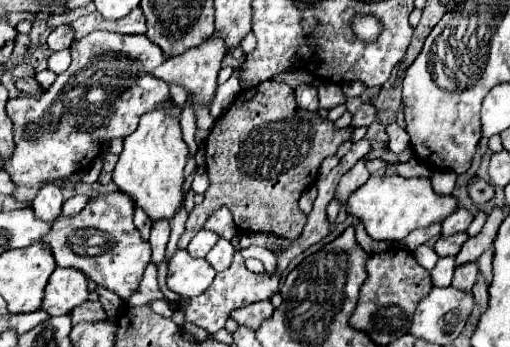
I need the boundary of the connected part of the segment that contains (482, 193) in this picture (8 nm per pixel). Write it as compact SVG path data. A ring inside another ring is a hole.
M476 178L474 182L468 184L468 194L470 194L472 202L476 206L480 206L480 204L490 202L494 198L494 186L488 184L488 182L484 182L484 180L480 180L480 178Z

